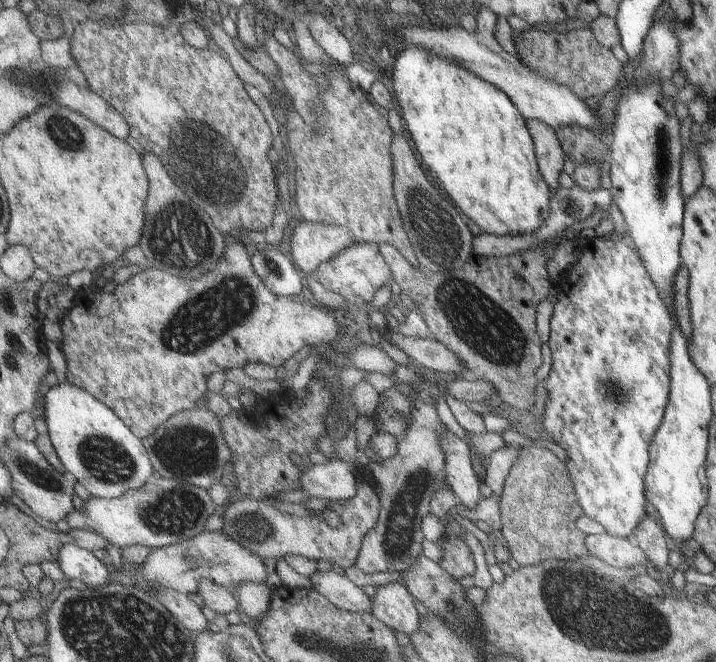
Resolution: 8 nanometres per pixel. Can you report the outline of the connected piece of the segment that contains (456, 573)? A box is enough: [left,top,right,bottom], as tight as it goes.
[436,535,475,581]

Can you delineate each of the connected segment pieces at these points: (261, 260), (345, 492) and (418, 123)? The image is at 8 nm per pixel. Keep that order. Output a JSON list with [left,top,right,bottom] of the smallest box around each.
[[252,247,303,297],[298,460,358,501],[392,48,552,237]]

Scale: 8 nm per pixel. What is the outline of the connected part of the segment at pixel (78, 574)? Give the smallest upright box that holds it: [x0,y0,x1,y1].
[57,543,109,588]

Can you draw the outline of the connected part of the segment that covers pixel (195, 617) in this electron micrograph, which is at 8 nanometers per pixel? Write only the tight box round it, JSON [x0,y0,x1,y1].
[156,587,209,633]

